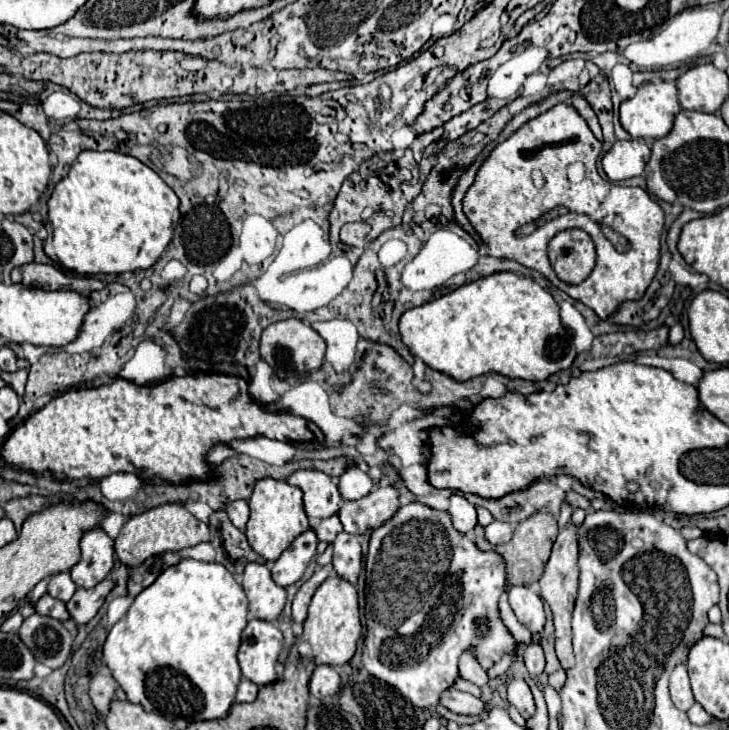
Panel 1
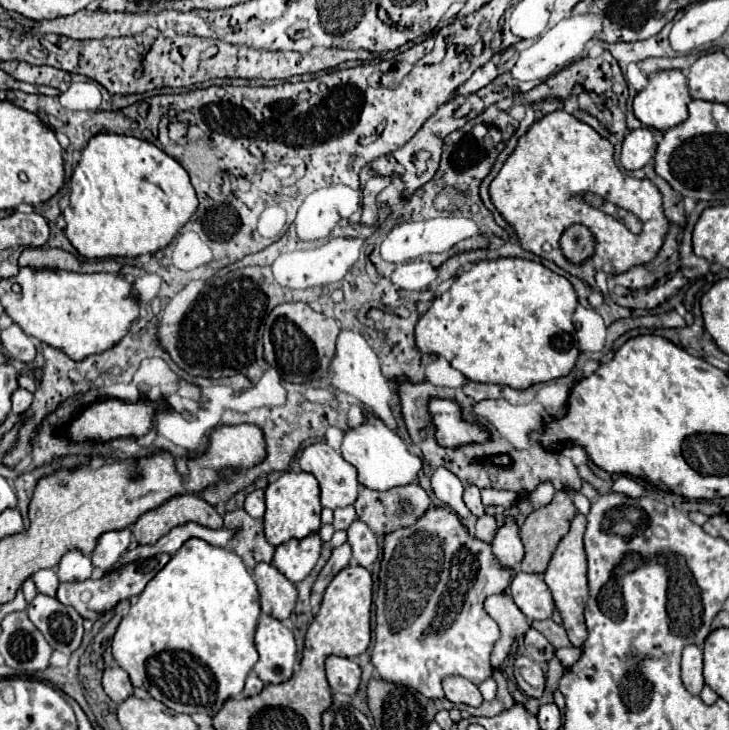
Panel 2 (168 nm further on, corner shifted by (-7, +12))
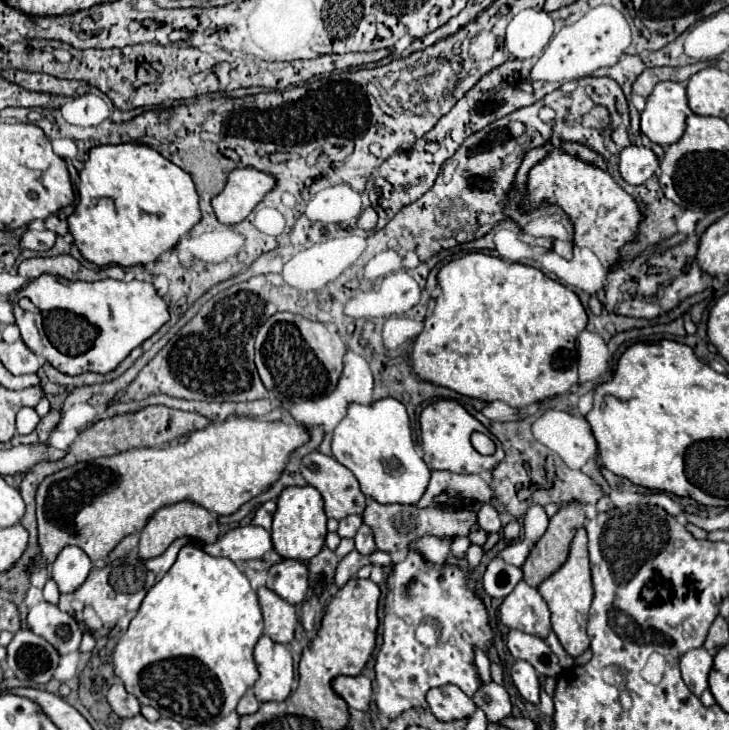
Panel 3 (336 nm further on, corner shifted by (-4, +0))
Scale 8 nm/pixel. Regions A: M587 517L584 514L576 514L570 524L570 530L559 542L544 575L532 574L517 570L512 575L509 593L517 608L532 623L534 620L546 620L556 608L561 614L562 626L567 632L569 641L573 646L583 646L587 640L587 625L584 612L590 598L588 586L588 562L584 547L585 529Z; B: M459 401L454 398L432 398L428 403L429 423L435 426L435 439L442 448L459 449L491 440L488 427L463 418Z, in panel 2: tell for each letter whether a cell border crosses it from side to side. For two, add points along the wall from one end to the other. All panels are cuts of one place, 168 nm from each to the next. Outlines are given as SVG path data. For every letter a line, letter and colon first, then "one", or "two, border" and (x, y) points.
A: two, border (544, 575), (543, 581), (551, 592), (551, 597), (556, 607)
B: one

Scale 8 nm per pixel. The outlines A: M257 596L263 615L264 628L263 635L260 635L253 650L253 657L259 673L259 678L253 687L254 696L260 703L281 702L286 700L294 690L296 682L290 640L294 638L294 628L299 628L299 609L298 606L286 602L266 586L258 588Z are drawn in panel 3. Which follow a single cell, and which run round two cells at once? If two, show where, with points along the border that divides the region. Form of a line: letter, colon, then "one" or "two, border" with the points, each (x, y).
A: two, border (263, 635), (265, 634), (275, 641), (289, 645)

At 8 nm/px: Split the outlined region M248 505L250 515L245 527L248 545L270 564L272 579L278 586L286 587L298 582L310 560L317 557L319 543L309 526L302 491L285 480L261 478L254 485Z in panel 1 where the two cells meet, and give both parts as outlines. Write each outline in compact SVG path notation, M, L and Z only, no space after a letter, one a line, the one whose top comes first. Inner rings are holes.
M257 480L248 505L250 515L245 527L248 545L268 564L276 562L297 536L310 529L309 519L303 507L302 491L296 486L290 486L285 480Z
M312 529L304 531L290 544L280 558L270 564L272 579L278 586L289 586L302 578L308 563L317 557L318 537Z

